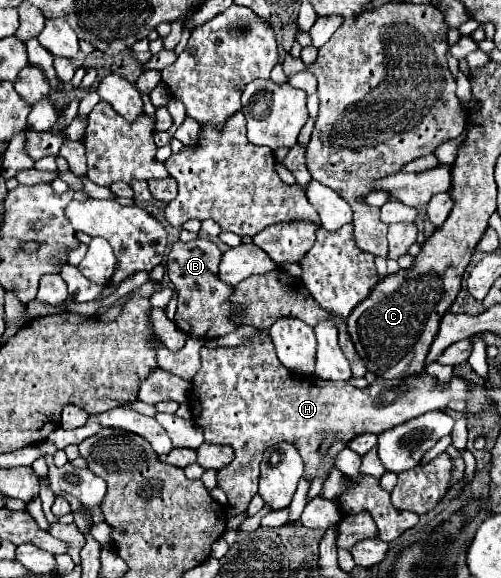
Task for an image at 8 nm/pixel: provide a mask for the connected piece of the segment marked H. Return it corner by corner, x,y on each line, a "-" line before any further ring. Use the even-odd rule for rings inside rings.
261,328
251,338
245,338
239,346
231,346
231,348
223,346
217,350
209,350
205,346
201,348
201,370
193,378
189,406
193,412
193,422
203,428
205,442
229,444
235,450
235,460
225,470
217,472
217,486
227,494
227,506
231,508
227,516
237,516
247,510
251,498
255,496
261,456
269,446
275,446
279,442
289,442
297,446
305,462
305,478
313,482
319,476
319,464
325,460
325,454
329,452
333,442
341,440
347,444
361,434
379,436
381,432
391,430
393,426
399,426
429,410
447,408
449,400
467,400
469,394
471,394
469,382
459,376
453,376
447,388
441,388
437,380
429,374
421,374
415,380
413,378
401,378
401,380
377,378
371,386
357,388
357,386
351,386
349,382
329,382
317,376
293,374
277,360
269,330

